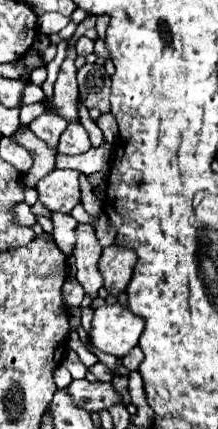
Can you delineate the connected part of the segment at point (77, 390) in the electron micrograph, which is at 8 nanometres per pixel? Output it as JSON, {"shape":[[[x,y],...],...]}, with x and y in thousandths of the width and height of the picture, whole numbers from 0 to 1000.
{"shape":[[[335,886],[317,895],[344,942],[362,942],[399,960],[491,956],[518,942],[573,942],[555,918],[518,904],[518,890],[408,890],[408,886]]]}

